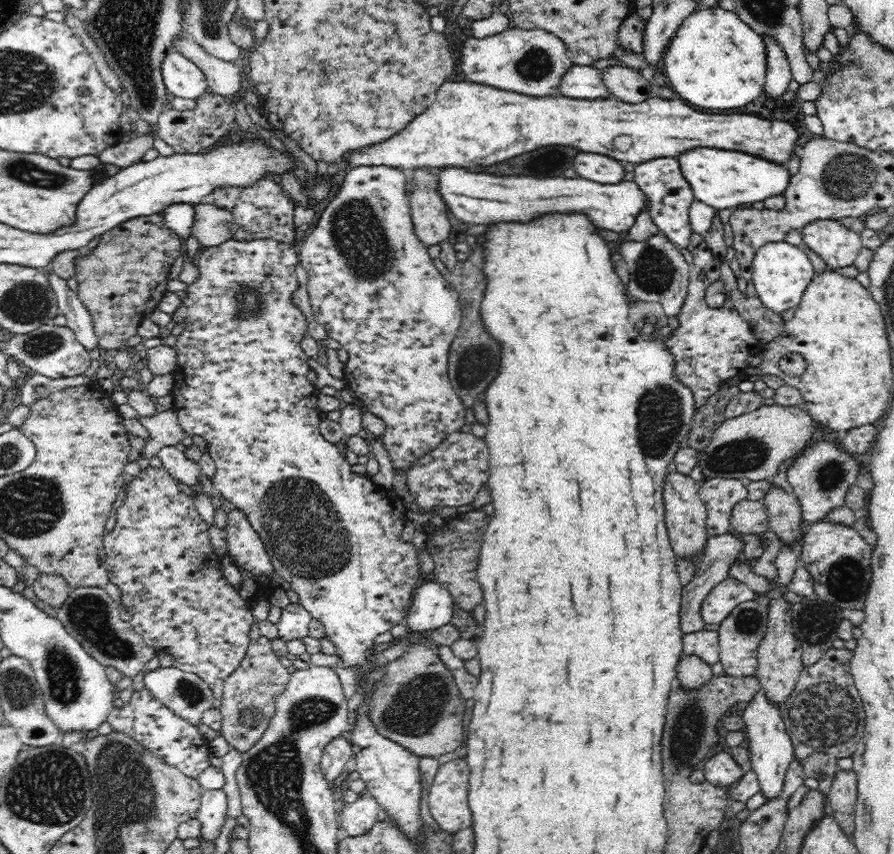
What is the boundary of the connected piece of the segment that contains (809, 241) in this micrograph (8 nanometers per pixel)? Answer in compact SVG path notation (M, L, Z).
M839 220L808 222L801 234L802 242L821 256L830 269L853 265L863 248L860 234L845 227Z

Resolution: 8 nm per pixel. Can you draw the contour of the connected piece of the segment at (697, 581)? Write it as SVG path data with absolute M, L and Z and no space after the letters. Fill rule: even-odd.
M724 533L709 538L703 552L704 558L696 564L696 576L692 578L692 582L683 586L680 610L680 626L683 633L695 633L704 628L705 622L701 613L704 598L714 589L714 586L729 578L730 568L732 568L732 564L734 564L744 548L745 543L742 540L742 535L735 536L732 533Z

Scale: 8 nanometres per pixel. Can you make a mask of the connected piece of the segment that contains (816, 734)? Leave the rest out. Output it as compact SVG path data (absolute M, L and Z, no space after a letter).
M830 649L810 666L803 667L792 694L780 705L787 733L793 742L794 759L802 762L817 752L836 759L851 756L863 737L865 712L851 676L853 652Z

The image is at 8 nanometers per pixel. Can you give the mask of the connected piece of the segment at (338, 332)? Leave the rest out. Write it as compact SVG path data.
M358 166L350 170L338 192L333 196L316 224L316 228L308 234L308 238L298 247L299 263L307 270L307 292L310 304L314 312L314 317L326 330L326 336L333 338L342 344L344 350L348 352L348 360L345 362L342 380L359 398L360 404L366 406L368 410L382 419L386 424L384 434L376 439L384 444L388 451L394 472L406 473L406 470L419 460L420 456L428 454L434 450L449 434L467 429L467 422L464 419L466 408L460 397L455 393L448 374L448 358L451 343L453 342L458 328L460 328L460 318L463 310L459 305L459 294L434 267L433 259L428 255L428 247L424 246L415 235L413 222L411 219L411 206L409 205L409 195L406 187L410 178L409 171L396 169L388 166Z

